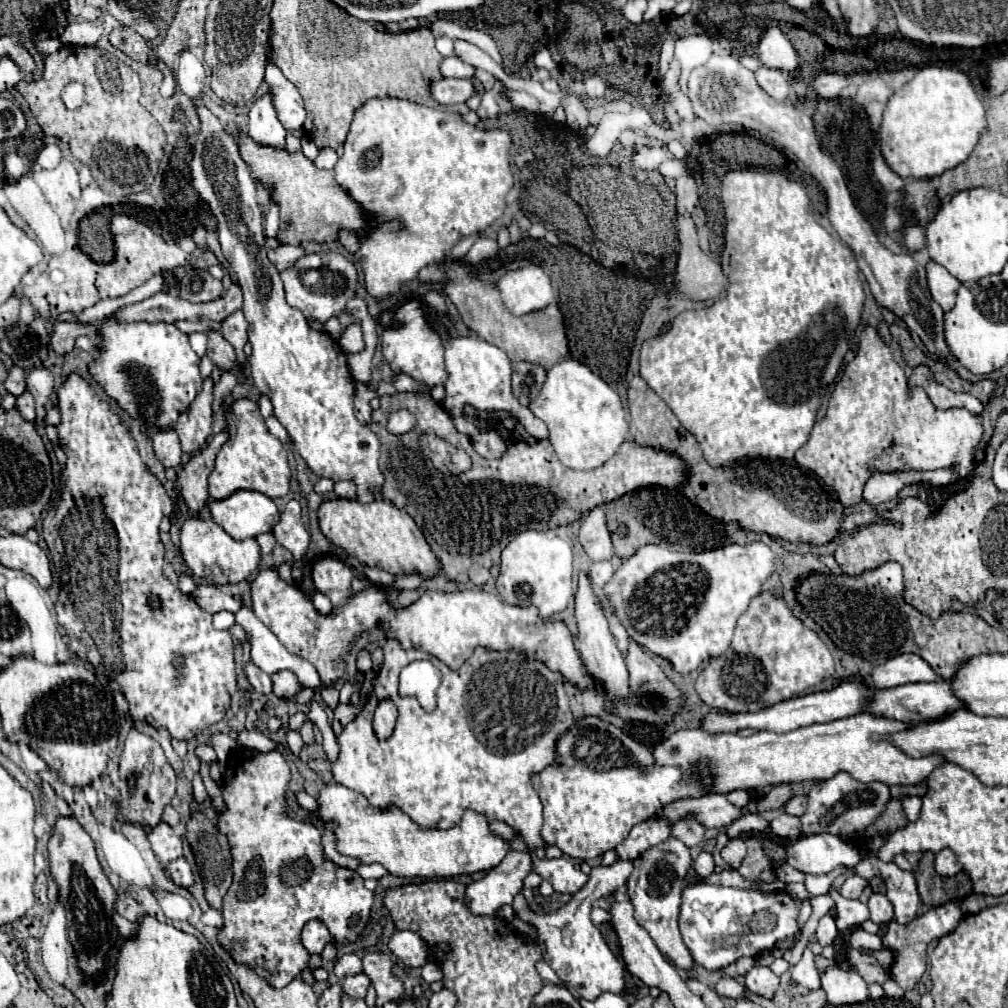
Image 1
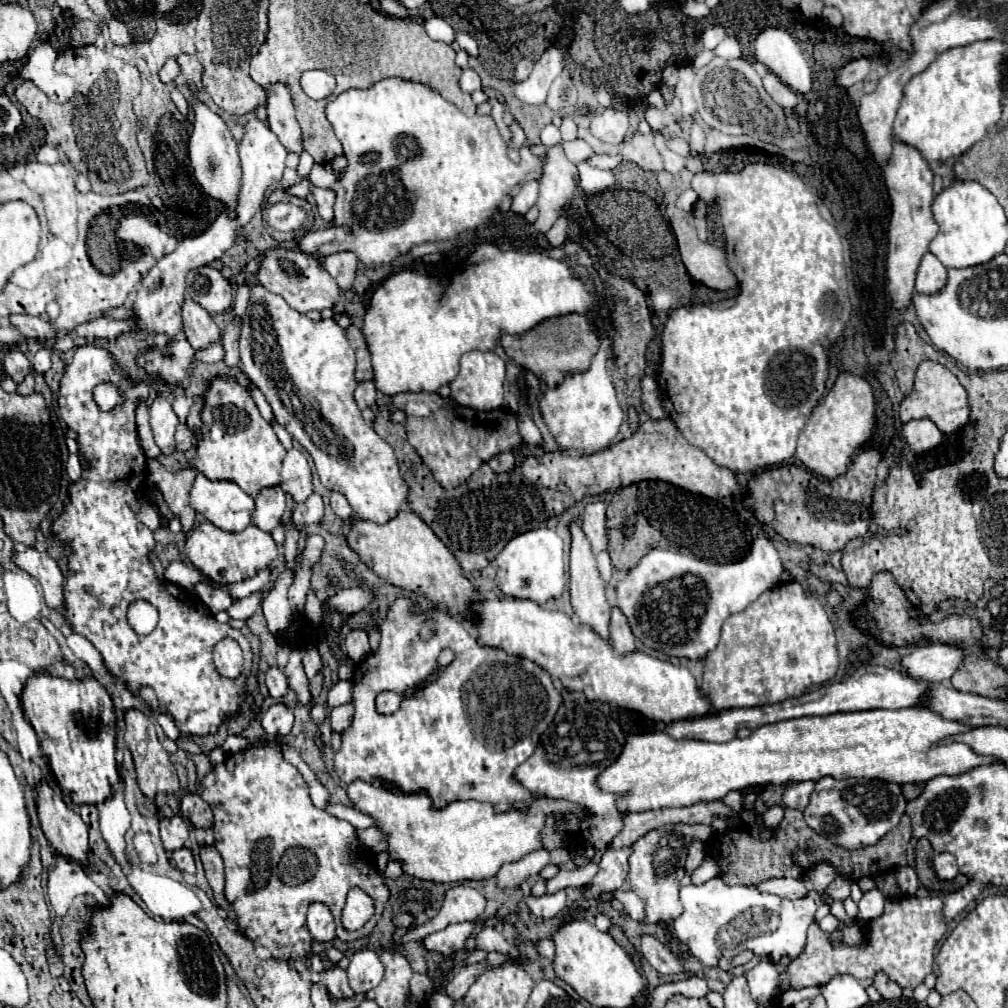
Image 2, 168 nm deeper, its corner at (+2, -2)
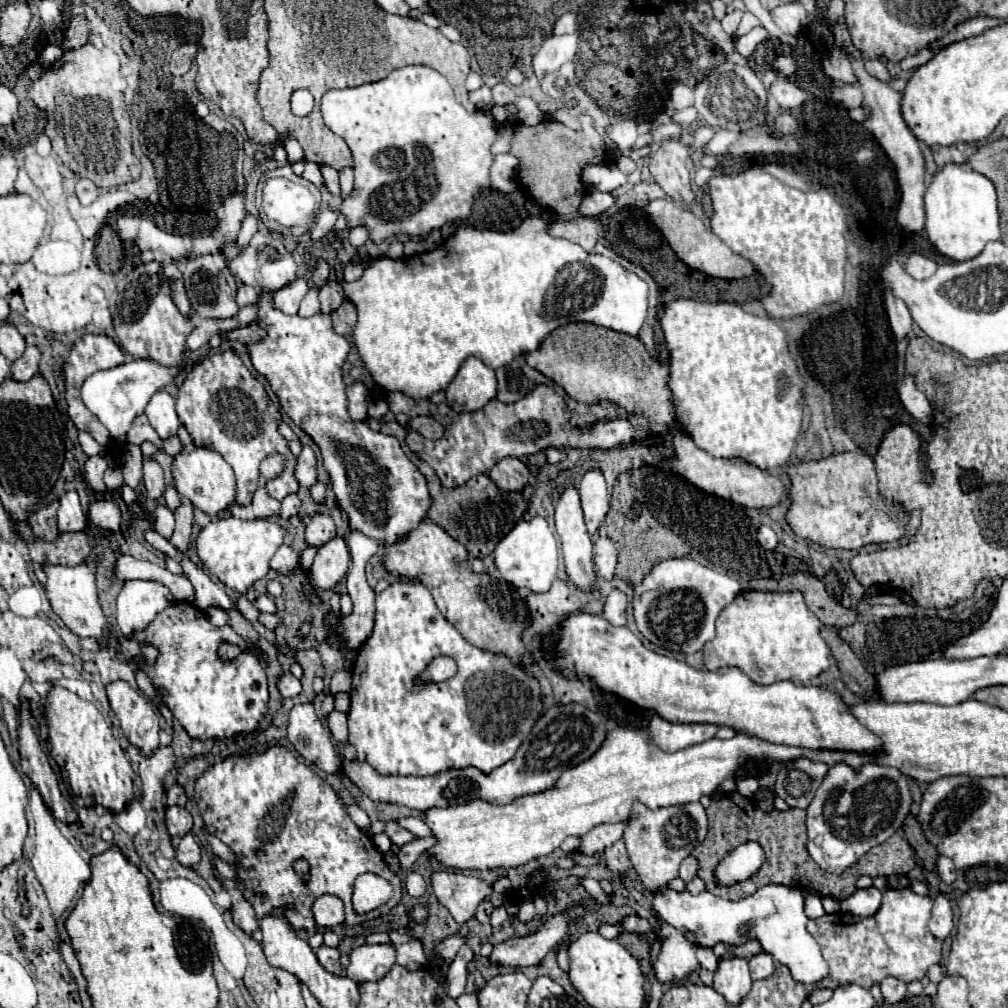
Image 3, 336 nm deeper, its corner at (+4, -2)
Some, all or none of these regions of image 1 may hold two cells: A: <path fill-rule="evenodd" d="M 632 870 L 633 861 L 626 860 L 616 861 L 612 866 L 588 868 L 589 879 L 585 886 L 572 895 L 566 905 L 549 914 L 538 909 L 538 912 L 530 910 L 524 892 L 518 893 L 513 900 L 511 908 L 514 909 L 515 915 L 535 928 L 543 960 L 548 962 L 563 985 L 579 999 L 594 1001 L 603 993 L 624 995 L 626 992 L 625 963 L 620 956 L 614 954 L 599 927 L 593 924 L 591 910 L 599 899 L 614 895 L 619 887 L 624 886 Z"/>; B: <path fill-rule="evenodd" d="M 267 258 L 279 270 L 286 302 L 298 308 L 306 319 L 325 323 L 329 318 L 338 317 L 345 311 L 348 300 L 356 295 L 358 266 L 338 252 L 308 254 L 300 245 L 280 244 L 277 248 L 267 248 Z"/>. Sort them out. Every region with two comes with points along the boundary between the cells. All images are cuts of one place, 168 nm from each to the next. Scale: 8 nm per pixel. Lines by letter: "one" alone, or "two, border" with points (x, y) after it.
A: one
B: two, border (308, 254), (299, 257), (292, 264), (279, 271)

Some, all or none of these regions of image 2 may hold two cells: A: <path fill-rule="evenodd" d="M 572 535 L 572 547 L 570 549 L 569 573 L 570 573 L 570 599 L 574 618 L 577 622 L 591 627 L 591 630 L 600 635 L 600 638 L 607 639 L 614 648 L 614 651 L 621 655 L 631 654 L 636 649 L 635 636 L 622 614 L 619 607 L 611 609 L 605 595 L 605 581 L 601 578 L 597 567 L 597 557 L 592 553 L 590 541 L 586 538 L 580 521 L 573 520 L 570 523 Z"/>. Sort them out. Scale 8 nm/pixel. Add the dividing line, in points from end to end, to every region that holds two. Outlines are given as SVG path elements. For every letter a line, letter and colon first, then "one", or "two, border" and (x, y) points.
A: two, border (611, 609), (608, 626), (610, 641)

